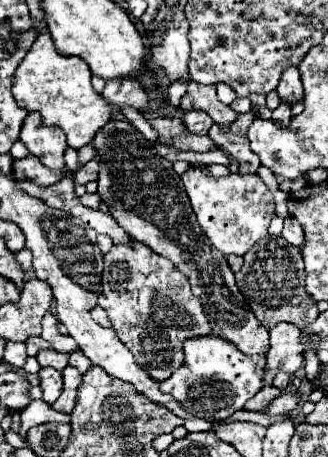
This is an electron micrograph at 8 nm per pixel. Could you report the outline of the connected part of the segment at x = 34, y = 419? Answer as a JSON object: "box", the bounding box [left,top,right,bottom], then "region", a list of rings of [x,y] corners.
{"box":[21,401,71,437],"region":[[[31,401],[23,411],[21,411],[21,435],[25,437],[27,429],[33,427],[33,425],[39,425],[39,423],[69,423],[71,421],[71,415],[67,413],[59,413],[55,411],[49,403],[45,401]]]}

